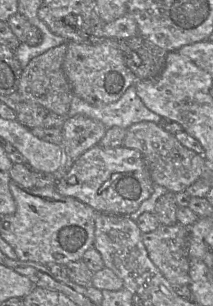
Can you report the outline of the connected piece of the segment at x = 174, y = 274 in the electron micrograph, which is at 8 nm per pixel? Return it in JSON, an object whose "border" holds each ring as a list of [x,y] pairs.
{"border":[[[179,223],[175,225],[159,225],[149,233],[142,233],[142,240],[151,261],[172,286],[190,285],[189,274],[189,227]]]}

